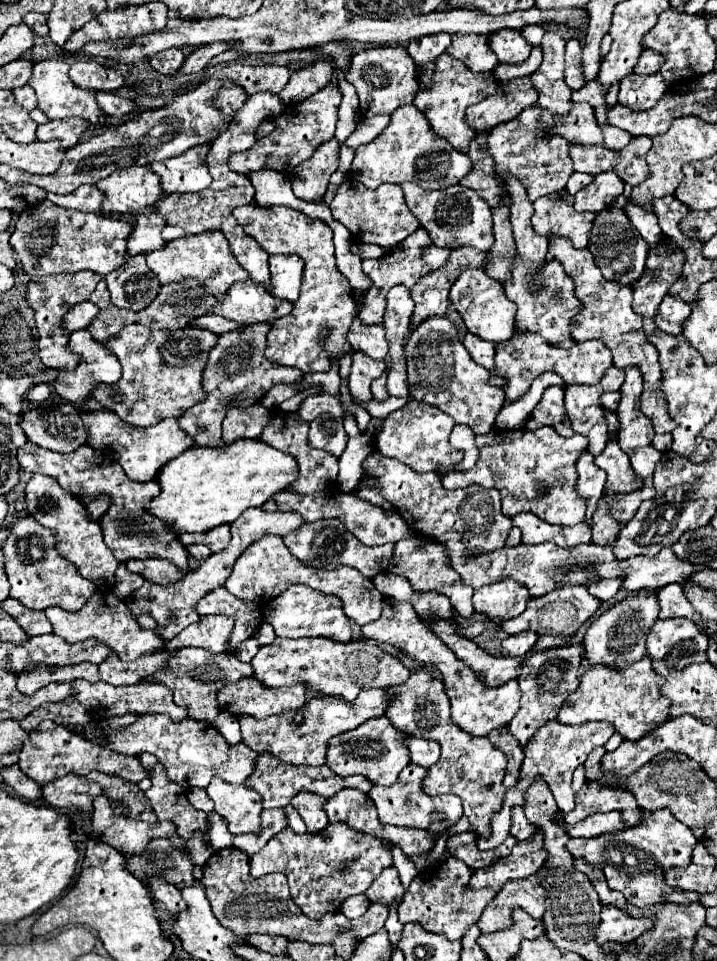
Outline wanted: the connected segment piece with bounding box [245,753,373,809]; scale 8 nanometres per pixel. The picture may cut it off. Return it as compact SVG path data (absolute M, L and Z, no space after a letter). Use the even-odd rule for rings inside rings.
M257 753L255 757L255 771L245 779L245 785L255 789L261 795L261 805L263 809L275 809L275 807L287 807L291 803L291 799L295 797L295 793L299 791L311 791L317 793L321 797L333 797L339 789L345 787L355 787L361 789L363 793L369 793L369 789L373 787L373 783L369 783L365 777L339 777L335 775L327 765L319 765L319 767L307 767L307 765L293 765L293 763L283 763L279 761L279 757L275 757L273 753Z

